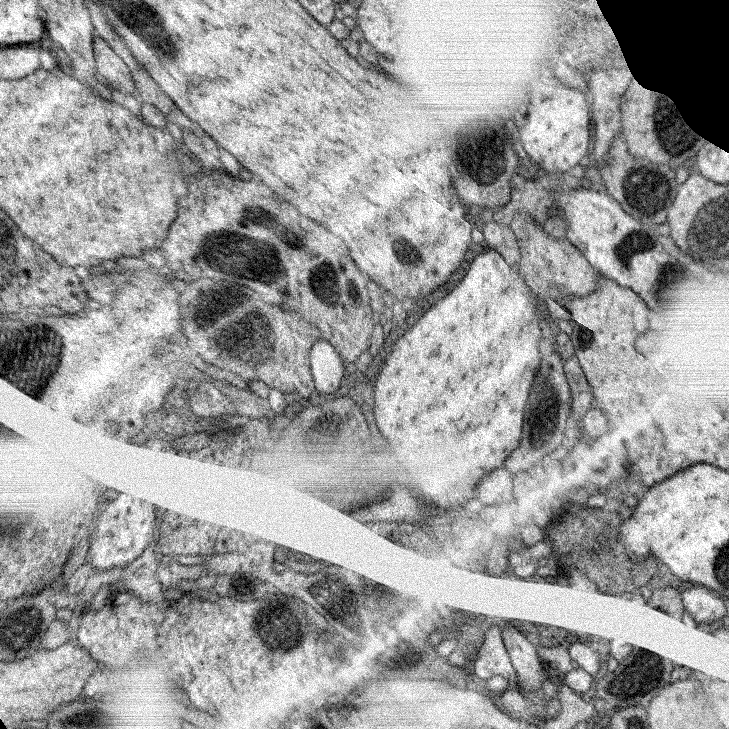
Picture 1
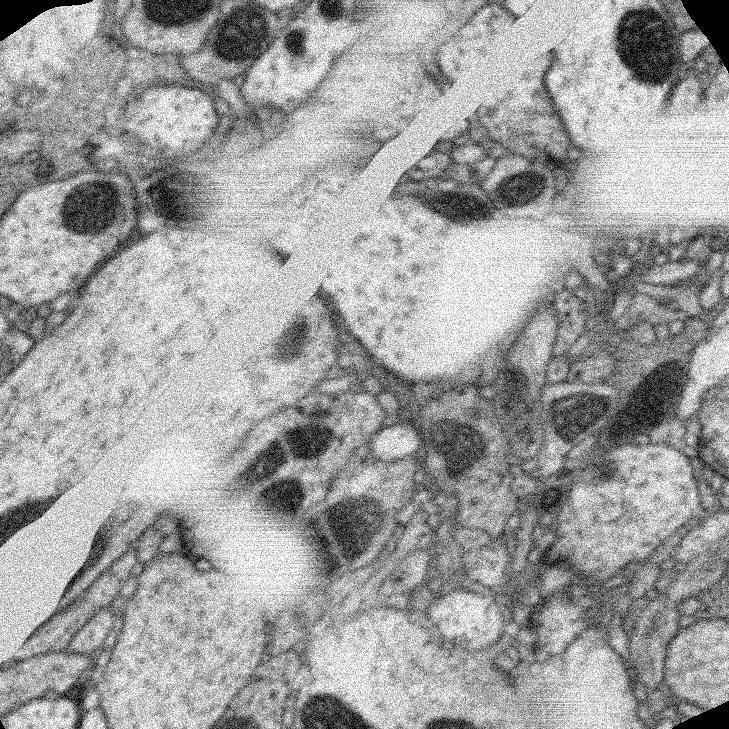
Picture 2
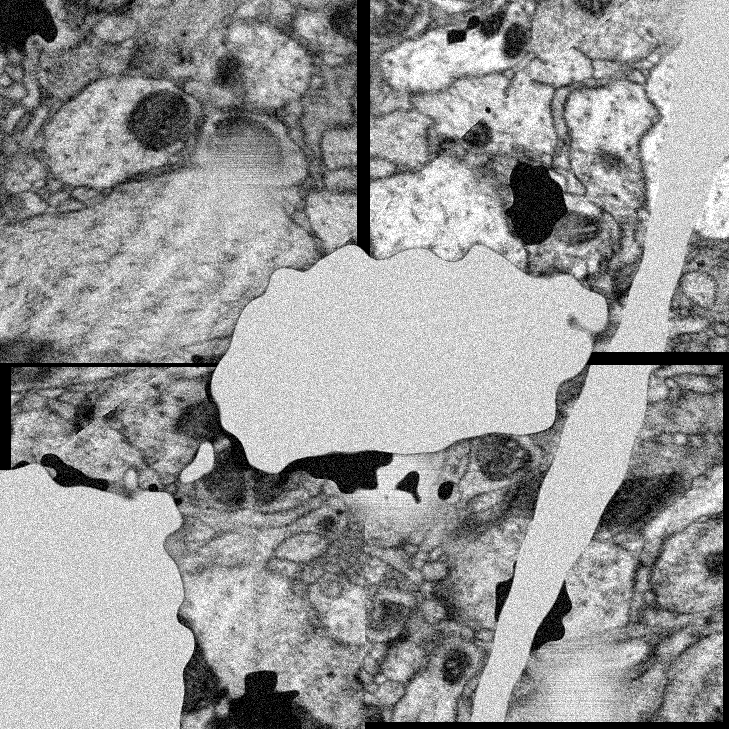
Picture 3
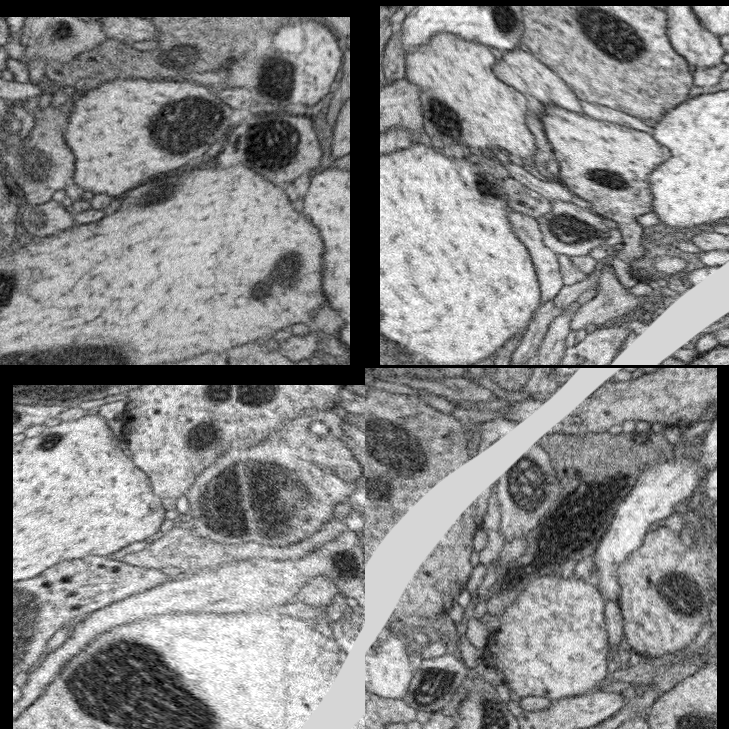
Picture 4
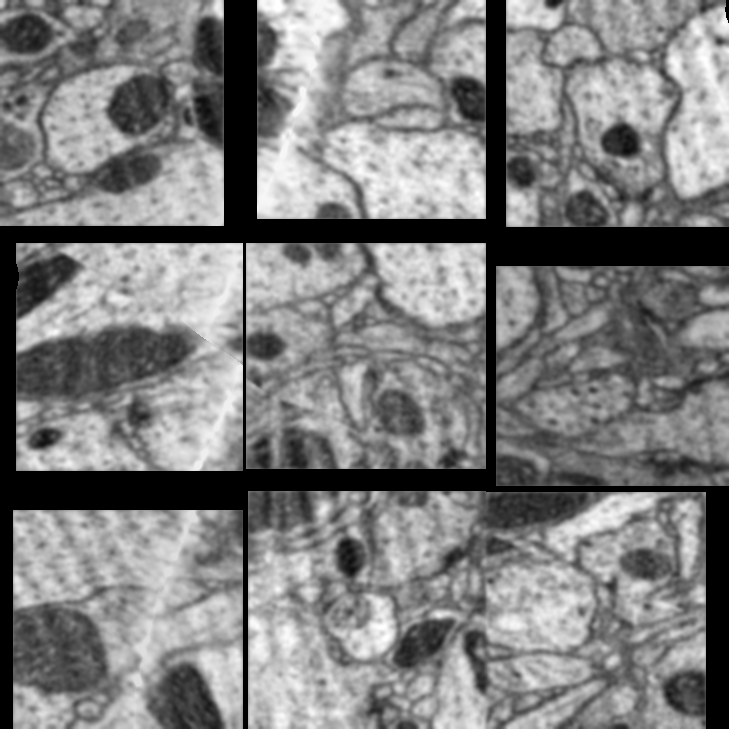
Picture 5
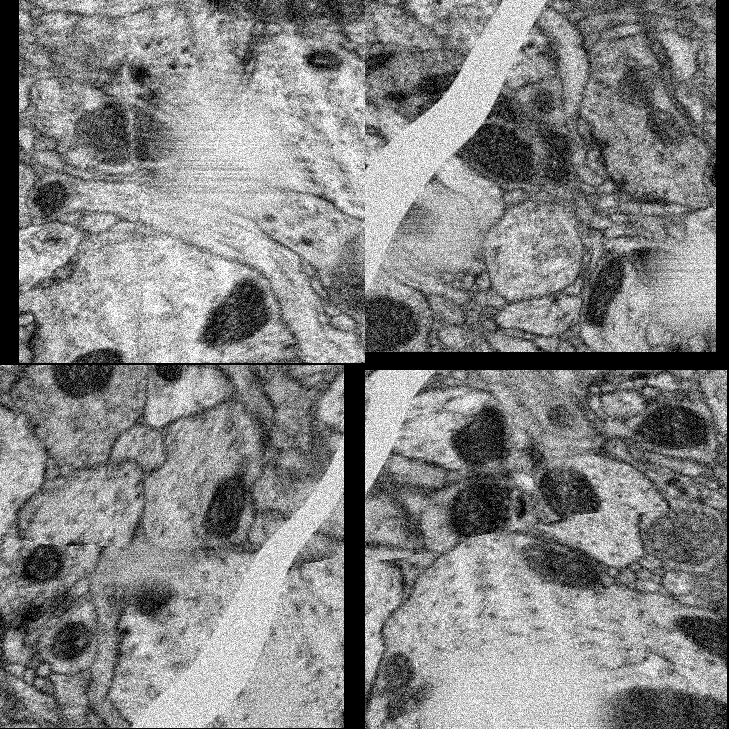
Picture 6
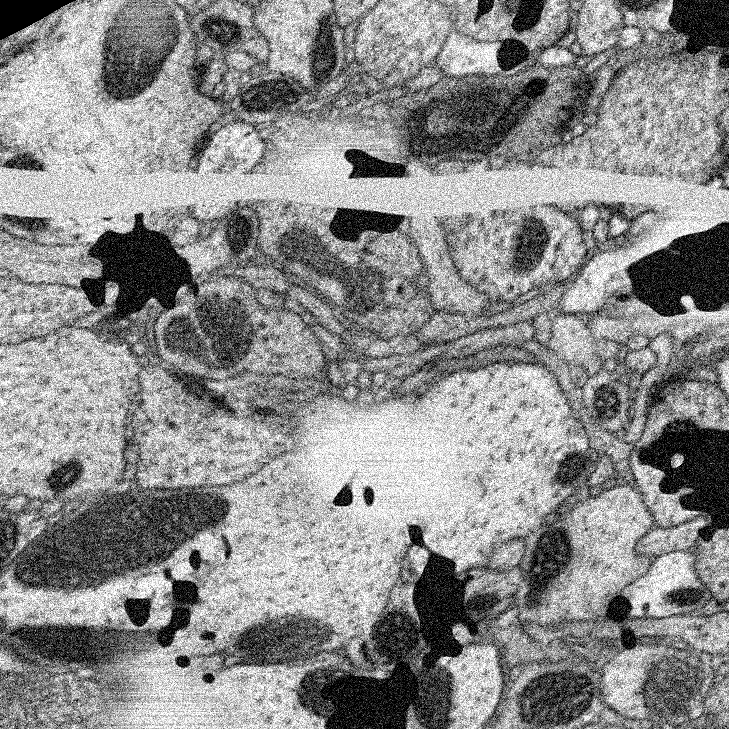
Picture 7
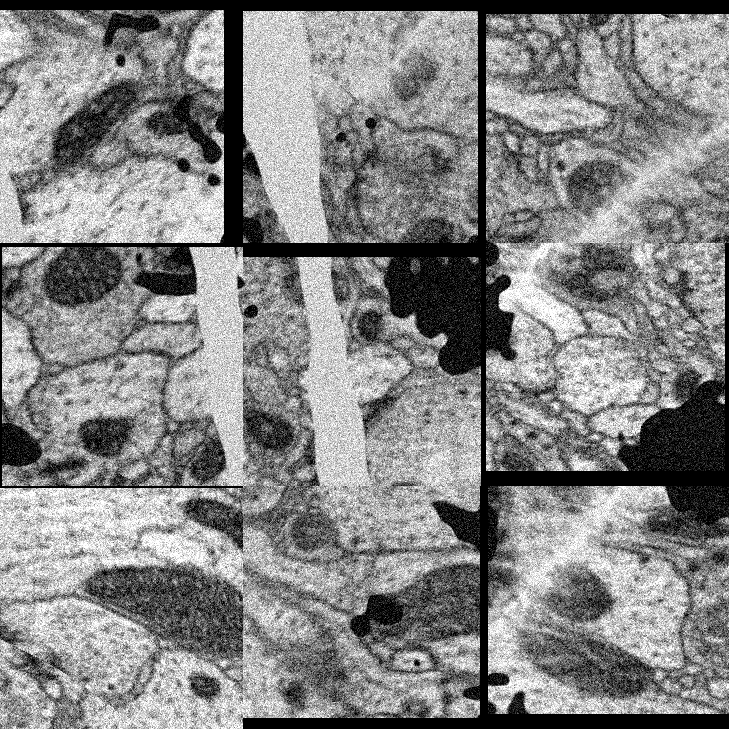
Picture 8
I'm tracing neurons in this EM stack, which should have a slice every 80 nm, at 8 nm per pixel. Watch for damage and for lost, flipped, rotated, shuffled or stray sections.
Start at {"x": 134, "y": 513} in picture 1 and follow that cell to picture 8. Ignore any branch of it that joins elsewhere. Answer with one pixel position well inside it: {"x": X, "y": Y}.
{"x": 361, "y": 378}

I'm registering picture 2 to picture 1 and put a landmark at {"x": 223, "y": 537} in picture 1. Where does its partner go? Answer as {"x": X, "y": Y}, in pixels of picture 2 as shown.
{"x": 490, "y": 526}

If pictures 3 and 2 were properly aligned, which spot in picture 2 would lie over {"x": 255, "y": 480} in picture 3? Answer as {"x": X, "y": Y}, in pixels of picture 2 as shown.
{"x": 340, "y": 543}

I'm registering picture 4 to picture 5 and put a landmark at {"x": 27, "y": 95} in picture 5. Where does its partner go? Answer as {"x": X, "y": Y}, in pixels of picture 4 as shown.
{"x": 56, "y": 104}

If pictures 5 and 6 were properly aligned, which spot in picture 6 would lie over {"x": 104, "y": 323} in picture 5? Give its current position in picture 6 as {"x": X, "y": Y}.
{"x": 664, "y": 690}

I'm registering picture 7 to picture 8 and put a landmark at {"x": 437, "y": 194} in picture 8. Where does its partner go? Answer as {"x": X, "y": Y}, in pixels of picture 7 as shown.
{"x": 251, "y": 386}

